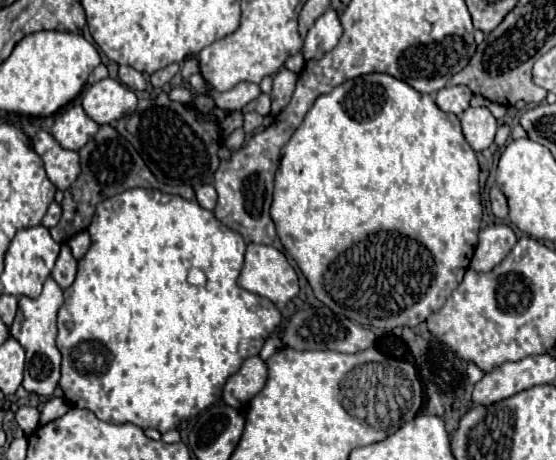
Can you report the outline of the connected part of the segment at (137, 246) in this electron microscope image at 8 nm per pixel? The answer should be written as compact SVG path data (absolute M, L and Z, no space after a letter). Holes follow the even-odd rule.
M133 188L123 194L117 194L113 198L107 198L101 202L95 210L93 222L87 228L91 234L91 248L87 254L79 260L79 270L75 282L65 290L65 302L59 308L57 315L57 348L63 354L61 362L61 380L59 386L71 406L77 408L87 408L91 410L99 420L111 422L111 424L135 424L139 428L155 428L161 434L167 430L177 428L183 420L195 418L201 410L207 406L215 404L221 398L221 388L225 386L227 378L241 368L243 360L255 356L261 352L265 340L269 334L281 324L281 314L275 308L275 304L263 296L257 296L249 290L243 290L237 286L237 278L243 266L243 256L245 256L245 242L243 238L221 224L213 212L201 208L197 200L185 200L181 196L173 194L161 194L159 190L145 190L145 188ZM191 266L197 266L205 272L207 276L207 286L205 288L195 288L187 284L185 276Z

